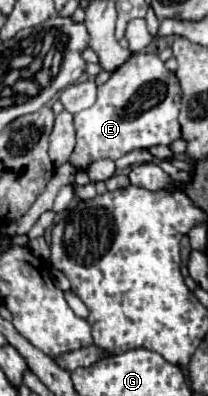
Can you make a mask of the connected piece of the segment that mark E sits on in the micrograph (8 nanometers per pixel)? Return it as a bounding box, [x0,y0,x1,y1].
[69,53,181,169]

